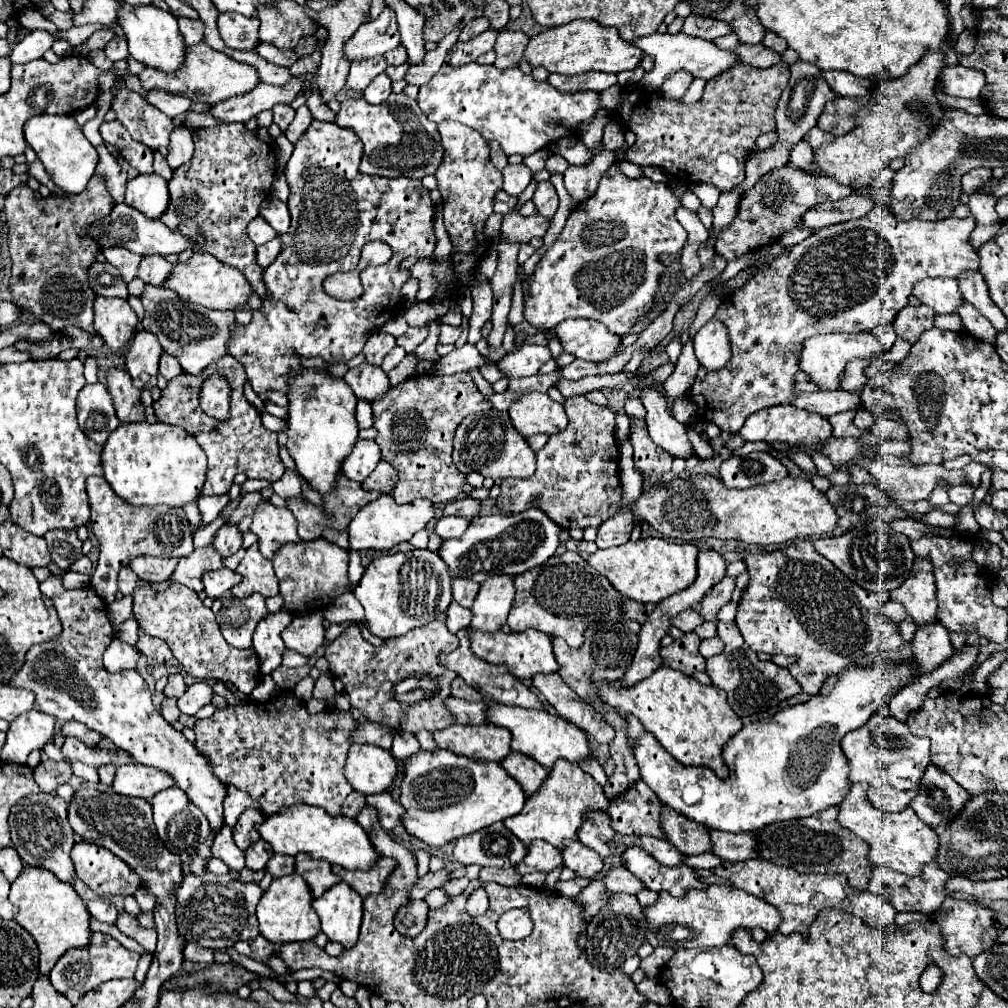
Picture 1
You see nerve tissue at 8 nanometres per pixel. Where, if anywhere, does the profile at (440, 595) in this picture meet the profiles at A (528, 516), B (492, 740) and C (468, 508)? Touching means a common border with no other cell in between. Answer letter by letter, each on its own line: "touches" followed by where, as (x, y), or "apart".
A: touches (444, 564)
B: apart
C: apart

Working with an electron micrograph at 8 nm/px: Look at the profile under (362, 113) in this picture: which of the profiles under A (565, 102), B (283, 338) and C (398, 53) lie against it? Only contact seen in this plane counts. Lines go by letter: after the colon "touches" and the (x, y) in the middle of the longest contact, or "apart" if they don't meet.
A: touches (424, 113)
B: touches (361, 157)
C: apart

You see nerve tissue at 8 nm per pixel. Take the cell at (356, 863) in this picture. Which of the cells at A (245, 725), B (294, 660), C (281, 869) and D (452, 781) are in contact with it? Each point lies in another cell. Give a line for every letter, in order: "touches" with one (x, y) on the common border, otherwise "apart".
A: touches (309, 805)
B: apart
C: touches (284, 854)
D: apart

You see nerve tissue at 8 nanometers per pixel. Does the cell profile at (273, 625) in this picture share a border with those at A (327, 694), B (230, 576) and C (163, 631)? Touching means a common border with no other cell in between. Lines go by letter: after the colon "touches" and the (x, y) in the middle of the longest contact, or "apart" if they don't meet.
A: apart
B: apart
C: touches (258, 660)

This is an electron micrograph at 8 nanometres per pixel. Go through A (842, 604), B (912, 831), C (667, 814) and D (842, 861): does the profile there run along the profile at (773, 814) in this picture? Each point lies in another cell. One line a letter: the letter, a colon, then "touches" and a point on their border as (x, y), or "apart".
A: touches (833, 674)
B: touches (845, 794)
C: touches (685, 816)
D: touches (795, 818)

